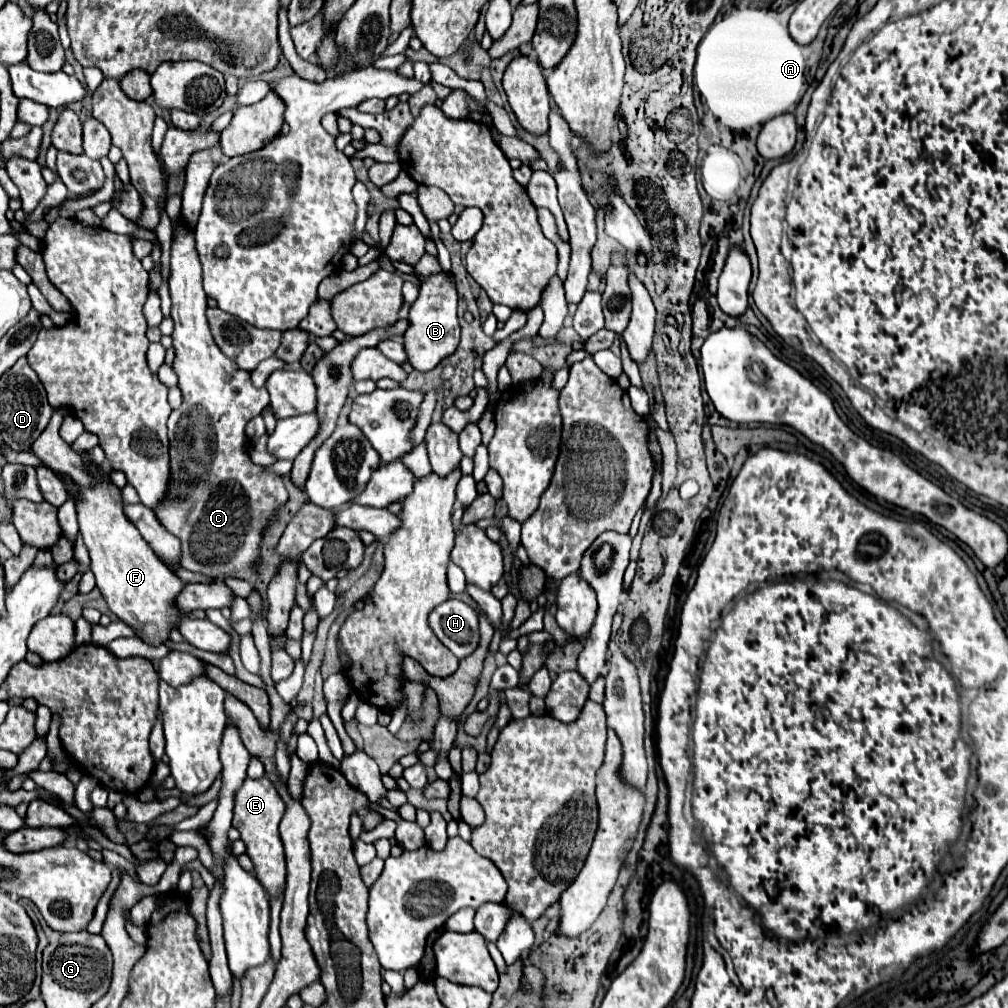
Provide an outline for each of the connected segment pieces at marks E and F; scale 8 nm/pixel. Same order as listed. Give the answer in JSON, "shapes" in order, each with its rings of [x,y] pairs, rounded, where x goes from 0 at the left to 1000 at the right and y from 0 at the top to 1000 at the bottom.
{"shapes":[[[[243,771],[237,785],[233,785],[233,801],[231,801],[231,820],[239,826],[239,832],[245,838],[245,848],[249,850],[253,858],[253,868],[259,874],[259,878],[269,886],[275,888],[285,870],[283,862],[283,844],[277,830],[277,814],[281,811],[283,797],[279,795],[273,779],[267,771],[259,773],[247,773]]],[[[98,475],[96,481],[92,485],[82,485],[78,483],[82,497],[76,497],[76,509],[78,509],[78,525],[82,531],[82,537],[88,545],[90,551],[90,566],[94,568],[96,574],[96,582],[102,588],[108,604],[128,622],[134,624],[134,630],[138,634],[142,634],[148,640],[162,640],[164,636],[168,636],[168,628],[170,624],[176,624],[180,618],[180,608],[174,604],[174,592],[182,586],[182,576],[170,568],[160,557],[158,553],[154,553],[152,545],[146,541],[146,537],[142,537],[140,529],[134,525],[134,521],[130,521],[130,517],[126,517],[126,513],[122,511],[120,505],[120,487],[108,477],[108,475]]]]}

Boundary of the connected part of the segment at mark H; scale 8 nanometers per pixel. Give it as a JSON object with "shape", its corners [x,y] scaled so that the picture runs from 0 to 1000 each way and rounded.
{"shape":[[[445,594],[432,602],[426,610],[426,618],[434,634],[443,640],[453,654],[467,650],[475,640],[473,606],[455,594]]]}

